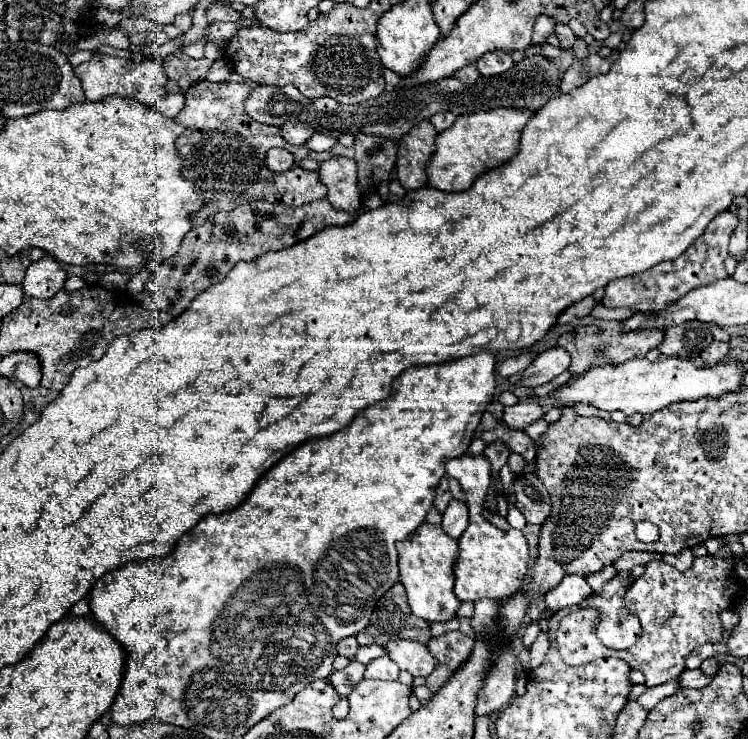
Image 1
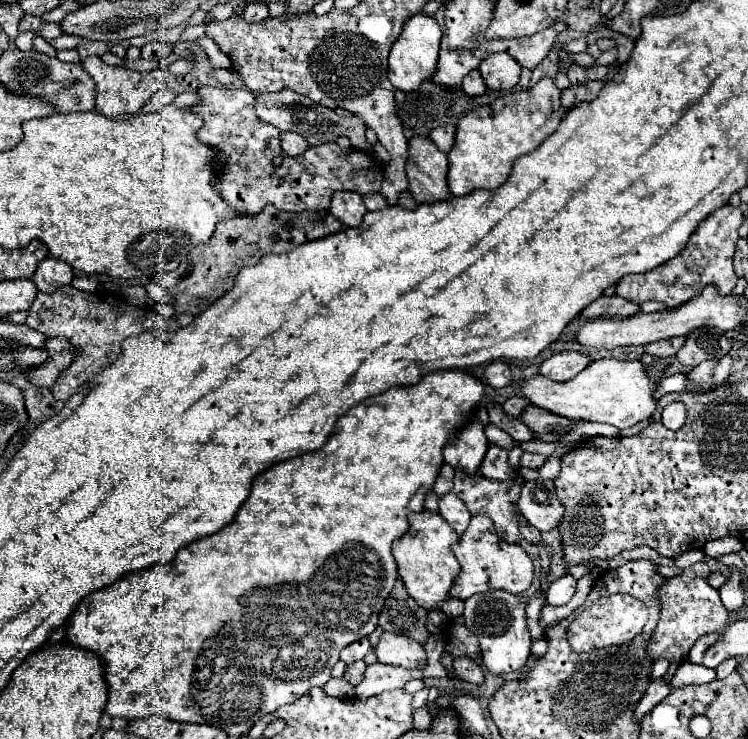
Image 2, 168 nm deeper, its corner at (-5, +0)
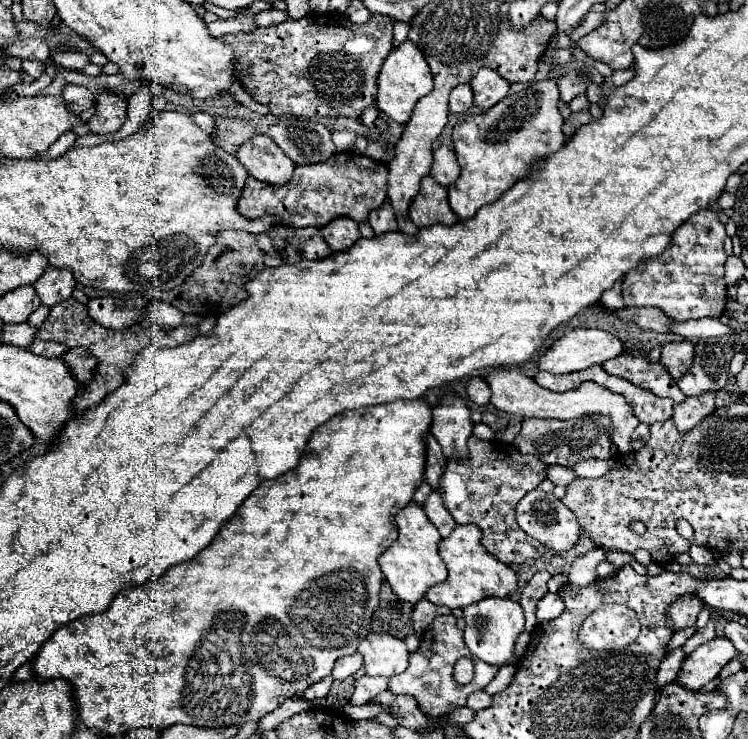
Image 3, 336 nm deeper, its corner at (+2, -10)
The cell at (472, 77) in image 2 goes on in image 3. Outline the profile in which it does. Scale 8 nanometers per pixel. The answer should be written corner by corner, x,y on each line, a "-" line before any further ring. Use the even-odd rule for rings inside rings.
458,85
454,87
454,91
450,93
448,99
448,107
452,113
466,113
468,109
472,109
474,101
472,101
472,87
470,85

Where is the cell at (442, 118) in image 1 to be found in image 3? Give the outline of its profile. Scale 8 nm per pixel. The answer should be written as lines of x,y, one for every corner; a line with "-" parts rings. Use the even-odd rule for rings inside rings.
442,145
438,151
434,151
434,163
432,163
430,177
438,181
442,187
450,187
458,179
458,175
460,175
460,167
458,167
454,151

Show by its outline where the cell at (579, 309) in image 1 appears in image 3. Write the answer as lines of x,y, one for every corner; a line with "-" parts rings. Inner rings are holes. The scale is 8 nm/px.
626,307
618,311
618,317
624,321
634,321
642,329
650,329
656,333
670,333
672,319
666,317
658,307

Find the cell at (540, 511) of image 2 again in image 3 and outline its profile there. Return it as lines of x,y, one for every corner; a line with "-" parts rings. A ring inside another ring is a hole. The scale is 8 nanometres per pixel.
540,489
530,491
516,507
516,521
518,525
534,539
542,541
546,549
552,549
556,553
566,553
570,551
582,537
582,529
576,521
576,515
564,507
560,499
556,499
552,493
544,493

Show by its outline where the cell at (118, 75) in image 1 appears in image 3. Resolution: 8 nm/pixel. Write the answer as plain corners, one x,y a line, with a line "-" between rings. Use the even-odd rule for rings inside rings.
102,91
96,97
96,115
88,121
90,133
96,133
96,135
116,133
126,121
126,107
128,107
126,99
112,95
108,91

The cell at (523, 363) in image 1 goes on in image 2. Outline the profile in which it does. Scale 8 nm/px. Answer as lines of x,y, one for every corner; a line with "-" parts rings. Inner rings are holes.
495,361
495,363
491,363
491,365
485,369
485,381
487,381
491,387
495,387
495,389
509,385
509,383
513,381
509,363
505,363
505,361

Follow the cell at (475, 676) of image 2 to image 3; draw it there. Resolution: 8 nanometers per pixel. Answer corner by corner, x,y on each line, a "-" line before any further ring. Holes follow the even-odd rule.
474,691
474,693
468,697
466,707
474,709
474,711
482,711
482,709
490,707
490,703
492,703
492,697
490,697
488,693
484,693
484,691

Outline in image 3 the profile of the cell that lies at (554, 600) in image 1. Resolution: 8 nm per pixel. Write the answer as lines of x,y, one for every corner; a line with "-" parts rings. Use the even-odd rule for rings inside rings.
546,593
540,601
538,601
538,609
536,609
536,617
540,623
550,621
554,617
558,617
564,611
564,603
560,599
558,593

